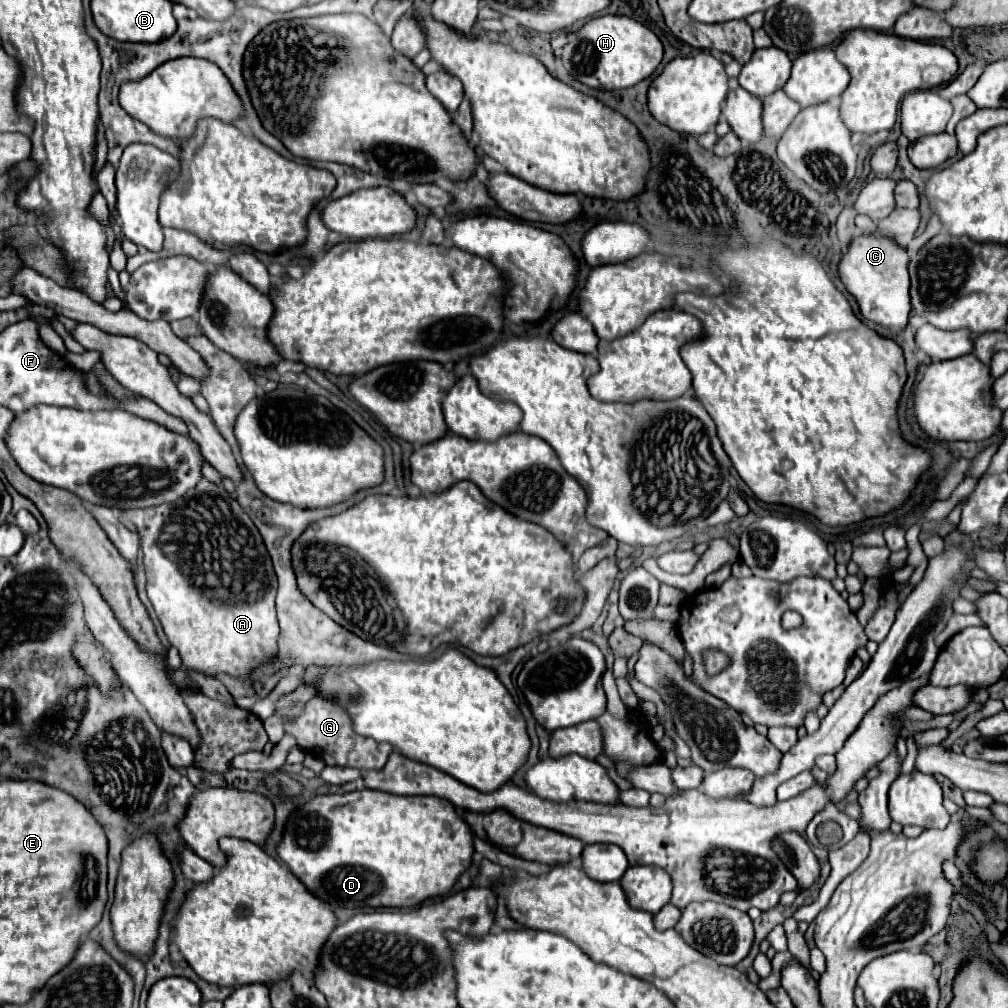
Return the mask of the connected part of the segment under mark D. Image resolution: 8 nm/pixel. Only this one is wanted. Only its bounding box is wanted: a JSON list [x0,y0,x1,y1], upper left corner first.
[278,789,474,907]

